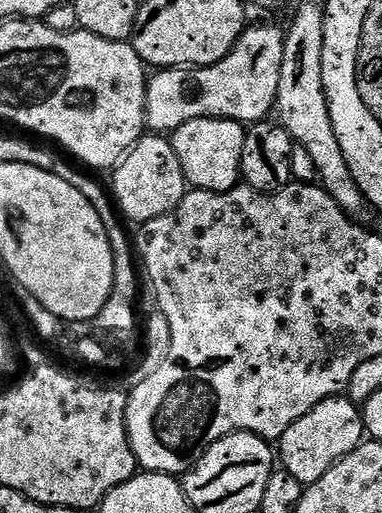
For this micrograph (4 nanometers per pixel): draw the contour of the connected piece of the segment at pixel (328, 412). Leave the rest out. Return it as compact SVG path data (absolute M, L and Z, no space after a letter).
M344 394L333 395L327 401L319 401L311 413L303 413L303 417L283 433L279 441L279 463L284 471L295 477L295 481L308 485L319 481L331 465L343 461L343 457L347 457L347 453L356 449L365 438L362 408Z

